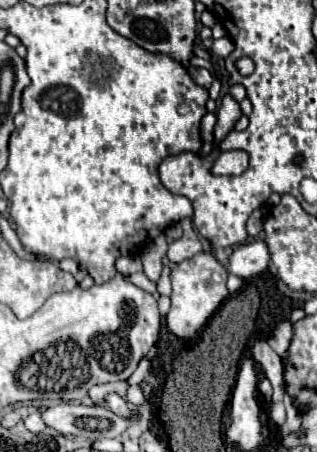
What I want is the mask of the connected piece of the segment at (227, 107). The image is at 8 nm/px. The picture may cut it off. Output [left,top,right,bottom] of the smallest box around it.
[214,93,242,145]

